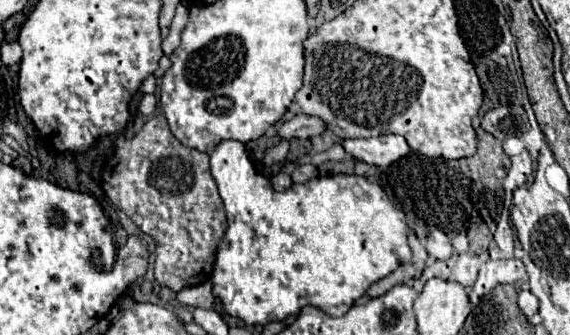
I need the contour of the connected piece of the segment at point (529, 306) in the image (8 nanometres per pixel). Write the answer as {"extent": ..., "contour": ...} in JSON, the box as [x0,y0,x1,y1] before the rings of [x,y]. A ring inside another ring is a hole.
{"extent":[519,290,539,318],"contour":[[[529,290],[519,292],[519,308],[525,312],[527,318],[533,318],[539,310],[539,300]]]}

